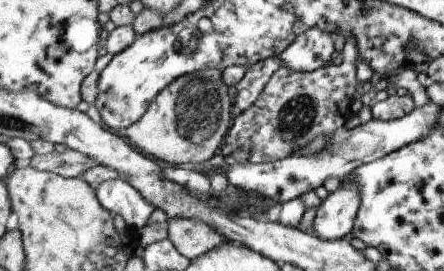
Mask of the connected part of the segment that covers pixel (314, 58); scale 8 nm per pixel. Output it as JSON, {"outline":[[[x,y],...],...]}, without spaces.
{"outline":[[[315,27],[302,34],[280,56],[283,66],[299,72],[313,72],[328,66],[335,53],[335,41],[331,32]]]}

